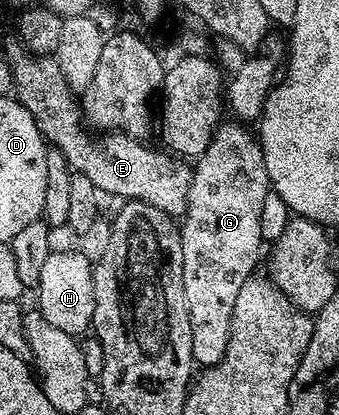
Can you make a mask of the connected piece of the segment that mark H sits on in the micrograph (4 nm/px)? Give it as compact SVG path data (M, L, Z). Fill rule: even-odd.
M51 250L44 261L36 289L40 299L38 310L50 325L75 337L91 328L94 311L94 270L93 262L84 254L78 251Z

